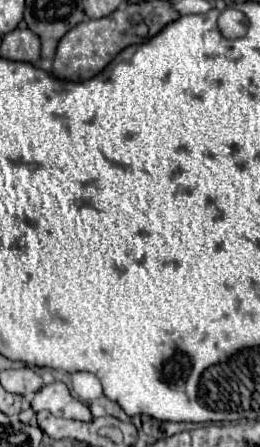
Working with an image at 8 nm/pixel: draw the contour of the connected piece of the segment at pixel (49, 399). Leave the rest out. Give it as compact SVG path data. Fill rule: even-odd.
M56 381L54 385L42 387L42 391L38 391L32 399L32 409L34 411L44 411L46 409L46 411L54 413L56 417L78 419L78 421L86 421L86 423L94 421L92 411L84 403L76 401L70 395L68 387L60 381Z

